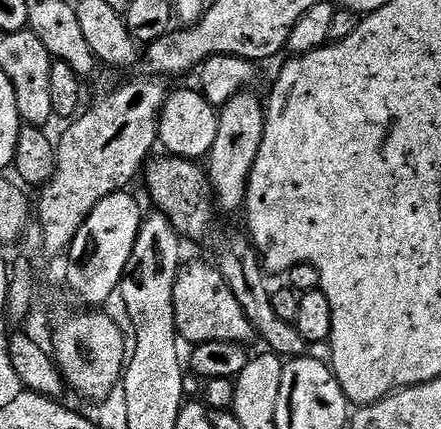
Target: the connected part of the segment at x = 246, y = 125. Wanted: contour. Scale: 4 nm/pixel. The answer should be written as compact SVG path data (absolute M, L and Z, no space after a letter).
M251 90L239 91L230 101L226 101L218 111L218 135L206 156L206 172L211 183L215 206L222 212L239 212L244 205L248 178L254 169L258 149L264 136L265 104Z

